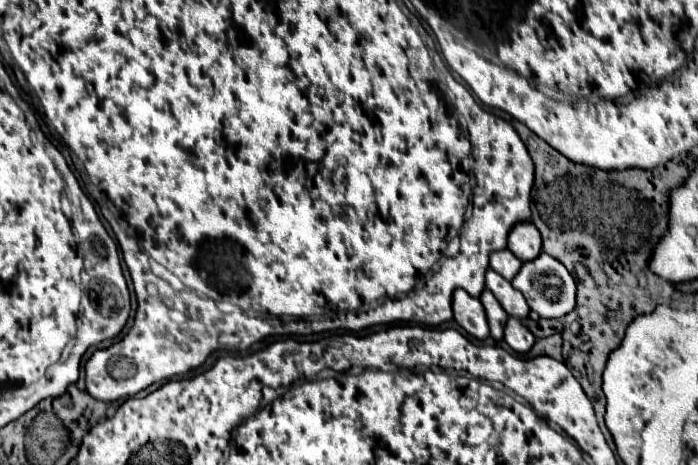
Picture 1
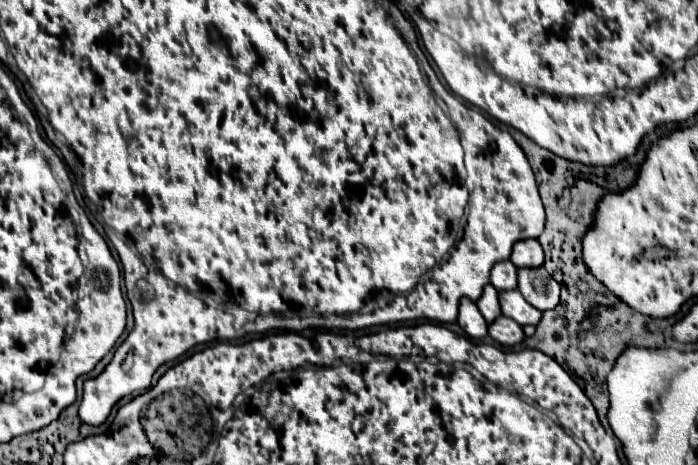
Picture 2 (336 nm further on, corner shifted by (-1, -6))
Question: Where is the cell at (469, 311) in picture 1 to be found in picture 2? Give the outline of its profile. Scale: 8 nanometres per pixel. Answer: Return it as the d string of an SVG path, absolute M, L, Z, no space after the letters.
M462 298L460 300L460 310L458 310L458 324L460 328L470 336L470 338L484 338L488 334L488 322L484 320L484 316L480 314L478 306L468 300Z

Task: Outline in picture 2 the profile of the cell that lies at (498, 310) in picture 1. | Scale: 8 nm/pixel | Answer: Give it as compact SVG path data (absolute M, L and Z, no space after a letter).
M490 284L484 288L484 292L482 292L480 300L476 302L476 306L480 308L480 312L482 312L482 316L486 318L488 324L494 322L502 314L500 304L498 304L498 290L494 286L490 286Z

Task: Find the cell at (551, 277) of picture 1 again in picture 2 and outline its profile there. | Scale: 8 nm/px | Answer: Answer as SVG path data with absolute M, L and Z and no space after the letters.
M520 268L518 290L540 312L552 310L560 302L560 284L546 272L546 268Z

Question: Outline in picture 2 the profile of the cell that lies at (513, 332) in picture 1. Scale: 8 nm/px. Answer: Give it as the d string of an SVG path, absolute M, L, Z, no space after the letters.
M508 316L496 318L496 320L488 326L488 334L490 334L496 342L500 342L500 344L504 344L504 346L514 346L514 344L518 344L518 342L524 340L522 328L520 328L516 322L512 322L512 318L508 318Z

